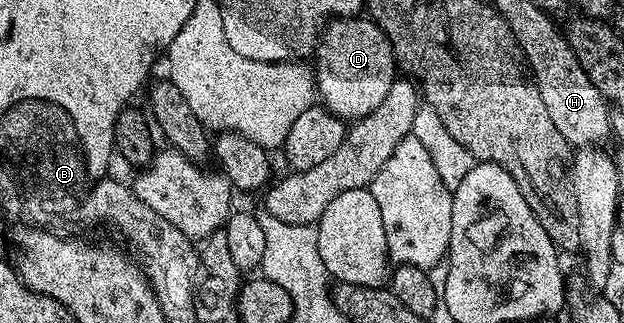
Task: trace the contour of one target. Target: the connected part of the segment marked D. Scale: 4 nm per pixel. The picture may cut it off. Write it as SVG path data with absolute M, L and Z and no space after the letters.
M336 17L327 24L319 41L317 48L317 56L319 60L314 60L313 66L315 68L315 86L317 88L318 98L321 100L322 106L326 107L328 111L332 111L334 115L338 115L344 121L354 121L365 117L373 109L377 109L377 105L381 105L381 101L385 101L385 95L389 93L389 89L395 84L397 78L397 64L395 62L395 54L391 51L391 42L388 41L385 33L376 23L371 22L367 17Z

